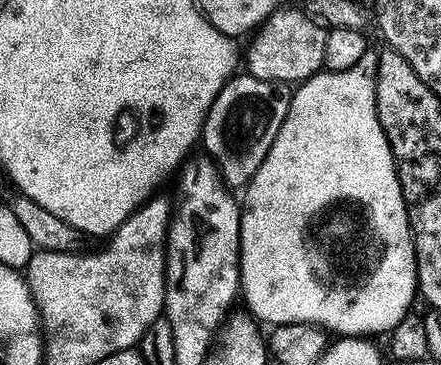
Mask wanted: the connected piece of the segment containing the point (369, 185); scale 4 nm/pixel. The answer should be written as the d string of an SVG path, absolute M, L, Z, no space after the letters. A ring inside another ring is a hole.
M368 51L364 55L364 59L360 59L360 63L356 63L356 67L348 67L344 71L336 71L331 73L329 71L319 71L313 77L309 77L304 82L297 86L298 89L294 93L294 98L289 98L286 107L286 118L280 127L280 131L276 135L276 139L272 143L272 147L268 151L268 155L264 159L264 163L260 163L260 167L256 171L256 175L250 180L250 184L245 186L244 194L246 198L241 198L240 212L242 215L242 222L240 223L240 251L238 252L238 266L240 267L240 275L242 276L242 283L240 286L240 297L244 302L246 300L245 308L259 322L265 323L267 326L273 327L275 325L287 325L288 323L308 323L309 325L321 325L323 329L329 331L334 335L341 335L343 337L370 337L374 333L382 333L382 335L389 334L390 330L396 327L396 323L400 319L406 317L407 313L411 312L410 305L416 301L416 294L418 293L418 272L416 271L416 263L414 262L414 236L410 234L410 220L408 219L408 211L404 203L404 195L400 187L400 179L398 178L398 168L394 165L394 156L390 150L388 139L384 135L384 131L380 127L380 119L376 111L376 71L378 70L378 54L374 51Z

